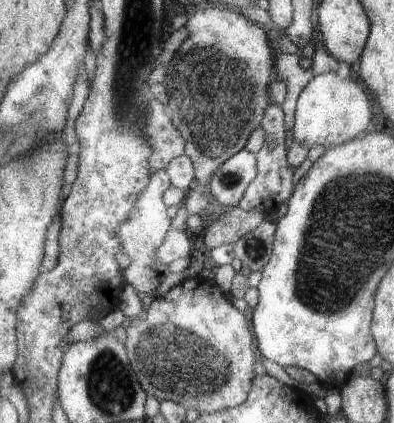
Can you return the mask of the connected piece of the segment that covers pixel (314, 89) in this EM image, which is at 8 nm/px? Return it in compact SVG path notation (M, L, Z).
M335 72L315 76L299 98L294 139L301 141L303 145L309 145L309 149L321 145L330 149L363 135L375 119L373 109L376 100L367 86L365 82L359 83L351 76L343 79Z

